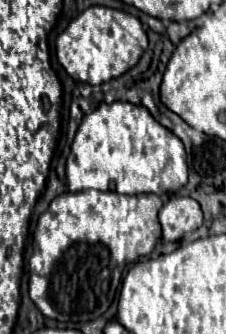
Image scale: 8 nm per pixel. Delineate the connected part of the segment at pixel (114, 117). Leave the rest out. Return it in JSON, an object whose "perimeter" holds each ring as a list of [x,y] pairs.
{"perimeter":[[[113,102],[99,104],[91,114],[83,116],[75,140],[71,144],[71,154],[66,163],[66,180],[68,190],[113,190],[119,194],[175,194],[188,182],[189,169],[187,154],[183,142],[167,128],[163,128],[145,106],[131,102]]]}

